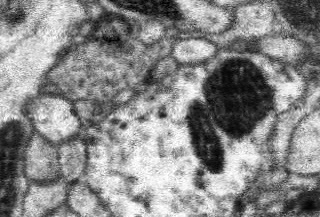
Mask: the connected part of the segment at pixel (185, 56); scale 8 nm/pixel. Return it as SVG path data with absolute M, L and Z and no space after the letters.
M192 34L179 38L175 42L171 56L179 64L194 64L212 58L218 51L219 48L212 41L206 40L203 36Z

